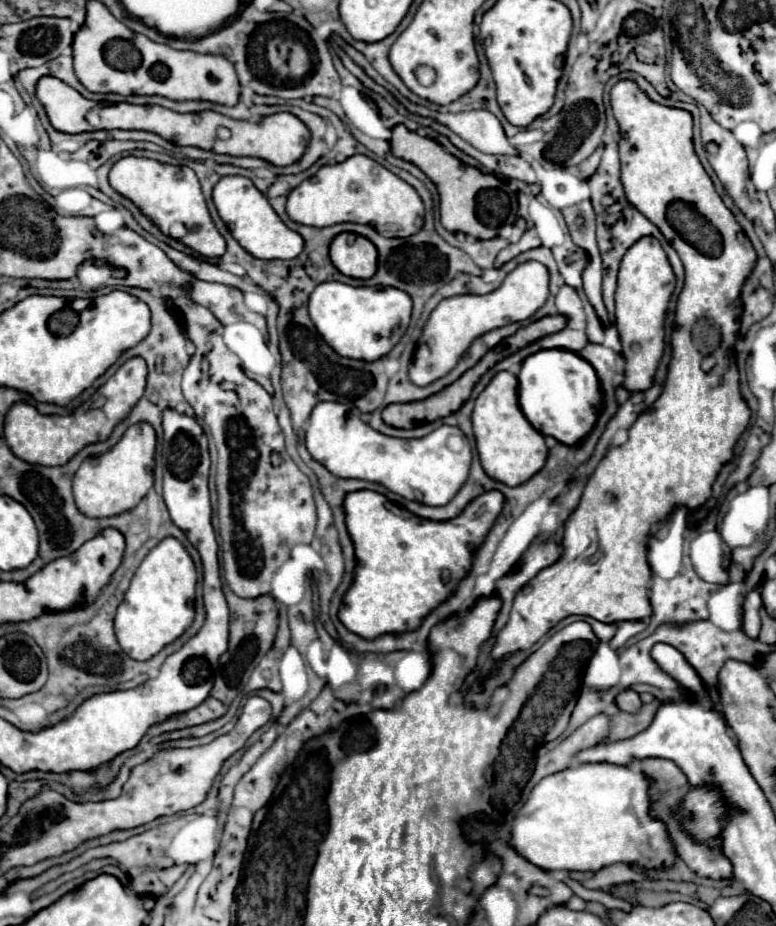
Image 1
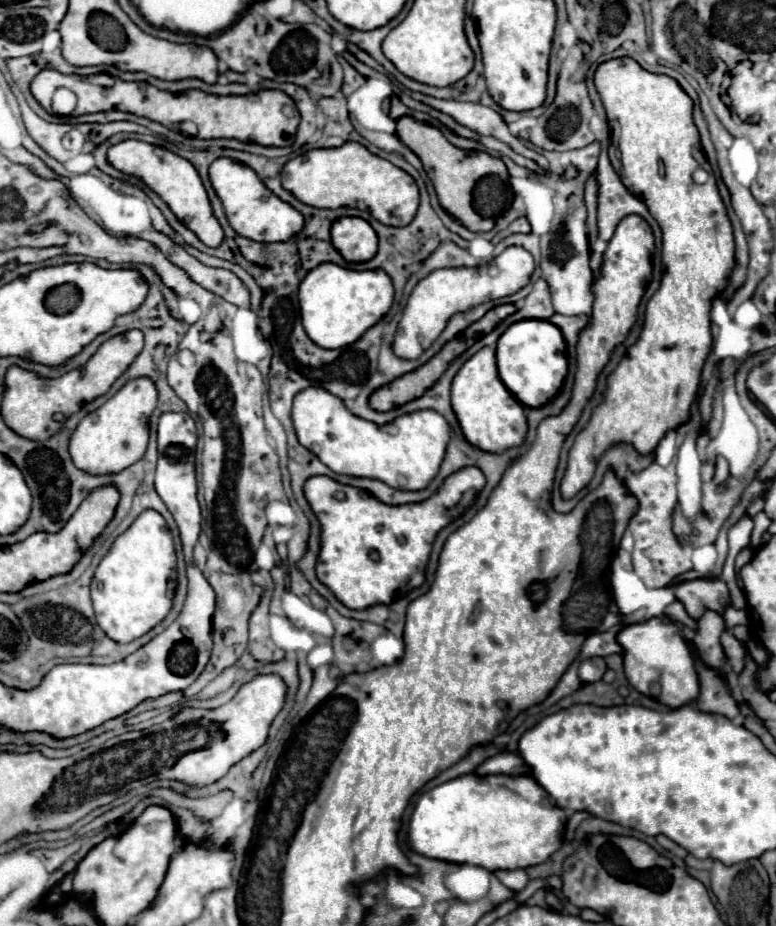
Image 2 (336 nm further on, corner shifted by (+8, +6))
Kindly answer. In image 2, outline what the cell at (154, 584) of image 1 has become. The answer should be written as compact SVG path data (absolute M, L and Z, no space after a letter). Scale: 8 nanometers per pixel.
M145 510L111 546L91 582L91 598L103 632L127 644L155 628L171 610L177 584L177 554L163 516Z

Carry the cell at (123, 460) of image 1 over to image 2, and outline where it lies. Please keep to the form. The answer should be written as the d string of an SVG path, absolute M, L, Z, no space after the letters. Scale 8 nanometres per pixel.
M135 378L129 380L113 398L109 398L99 410L95 410L93 414L85 416L77 430L71 436L71 444L69 444L69 454L73 464L81 470L81 472L91 472L93 476L103 476L103 474L115 474L115 472L123 472L123 468L129 468L131 464L139 462L147 450L147 442L149 442L149 416L155 410L157 404L157 390L155 384L149 378Z

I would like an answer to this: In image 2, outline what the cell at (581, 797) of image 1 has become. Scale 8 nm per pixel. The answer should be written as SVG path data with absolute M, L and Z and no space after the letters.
M463 774L421 794L409 822L409 844L415 852L423 856L455 864L475 864L491 872L501 868L527 868L545 862L561 848L559 832L563 832L565 826L563 824L561 828L562 811L563 809L551 804L547 792L543 792L543 788L539 788L539 782L531 776Z

